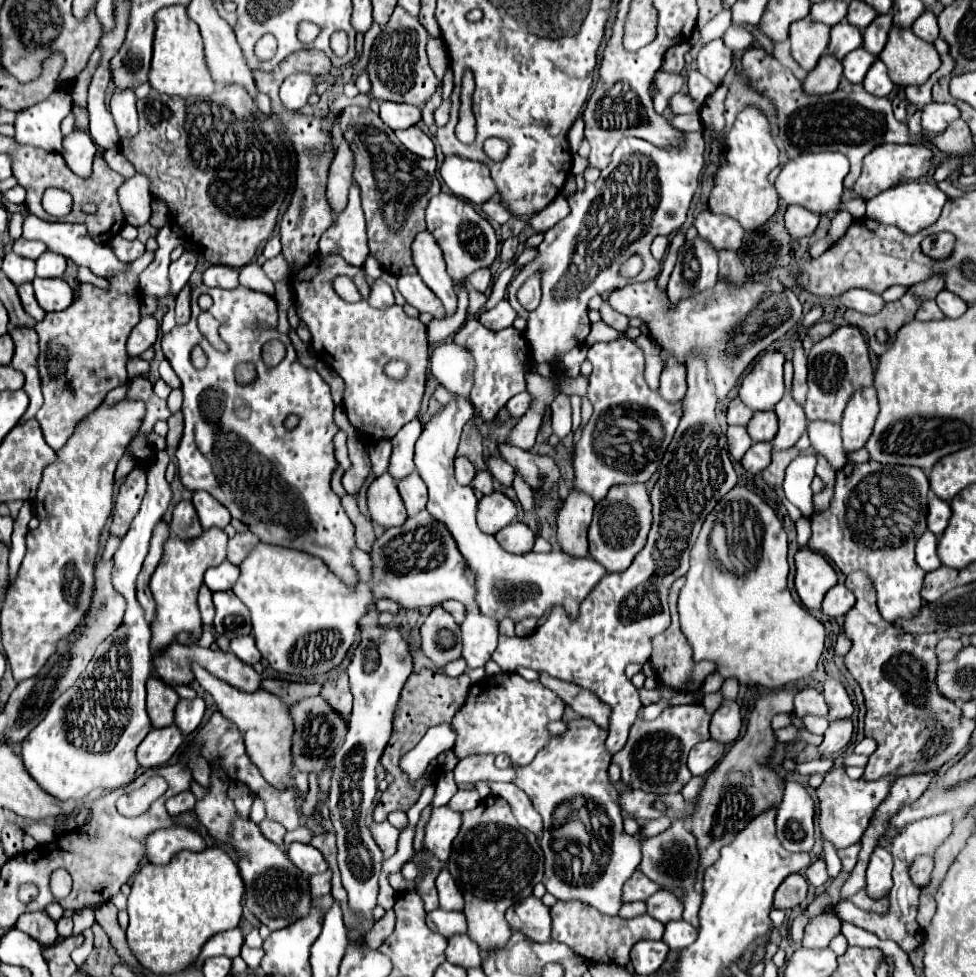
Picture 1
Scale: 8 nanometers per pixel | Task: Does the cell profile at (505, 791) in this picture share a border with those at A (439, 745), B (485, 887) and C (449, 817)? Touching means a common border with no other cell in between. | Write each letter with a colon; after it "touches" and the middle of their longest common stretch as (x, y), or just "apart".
A: apart
B: touches (514, 815)
C: apart

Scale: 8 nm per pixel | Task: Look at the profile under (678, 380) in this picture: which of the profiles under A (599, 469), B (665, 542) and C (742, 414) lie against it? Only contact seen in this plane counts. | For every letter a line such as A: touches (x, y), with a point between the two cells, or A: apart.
A: touches (667, 401)
B: touches (686, 383)
C: apart

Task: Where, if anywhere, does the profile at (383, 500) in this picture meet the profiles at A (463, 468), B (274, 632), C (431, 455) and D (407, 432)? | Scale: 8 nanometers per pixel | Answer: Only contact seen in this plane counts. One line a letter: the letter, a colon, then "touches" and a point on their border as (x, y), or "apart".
A: apart
B: touches (394, 526)
C: apart
D: touches (392, 476)

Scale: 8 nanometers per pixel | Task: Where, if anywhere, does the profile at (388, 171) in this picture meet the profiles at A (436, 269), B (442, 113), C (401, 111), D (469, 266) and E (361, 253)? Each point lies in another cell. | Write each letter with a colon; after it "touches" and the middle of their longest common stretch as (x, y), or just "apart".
A: touches (411, 251)
B: apart
C: touches (384, 122)
D: touches (427, 206)
E: touches (363, 216)

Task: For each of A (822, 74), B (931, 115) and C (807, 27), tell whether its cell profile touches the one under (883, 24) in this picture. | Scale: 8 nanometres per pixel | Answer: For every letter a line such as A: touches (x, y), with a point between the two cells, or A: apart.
A: apart
B: apart
C: apart

